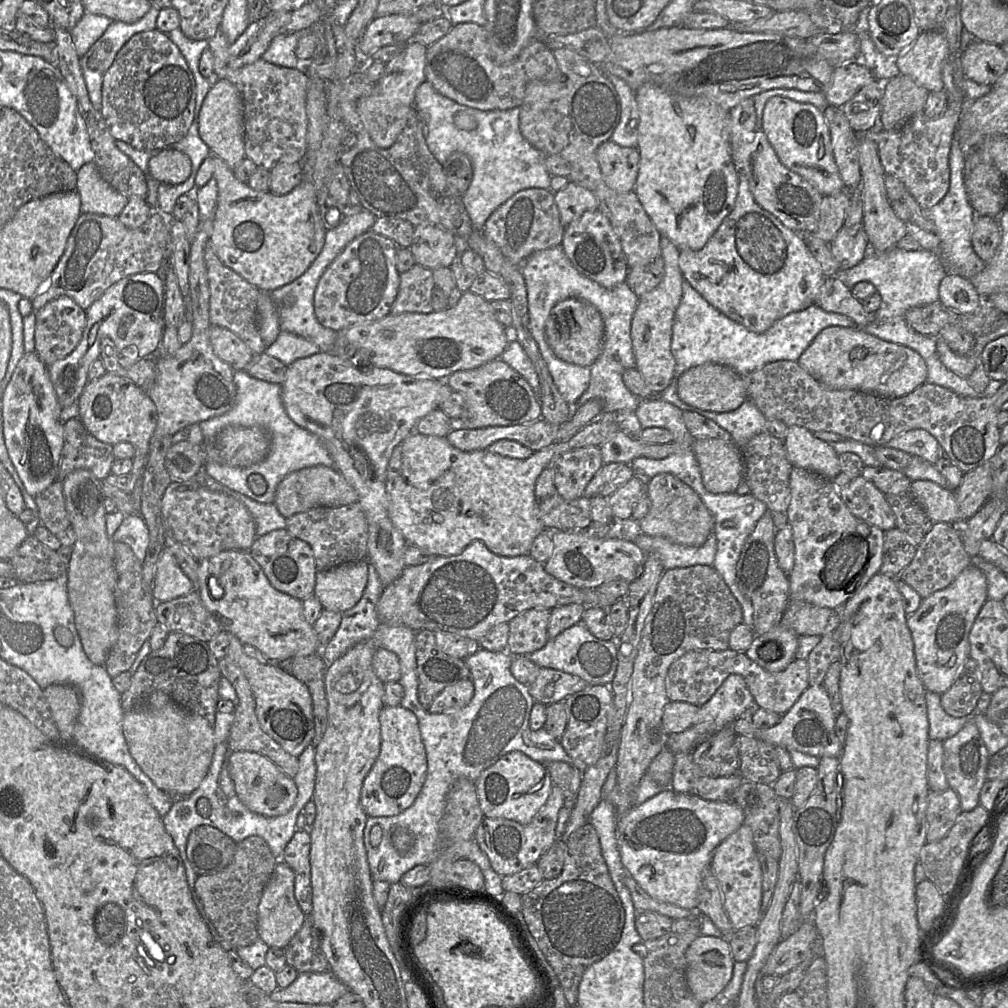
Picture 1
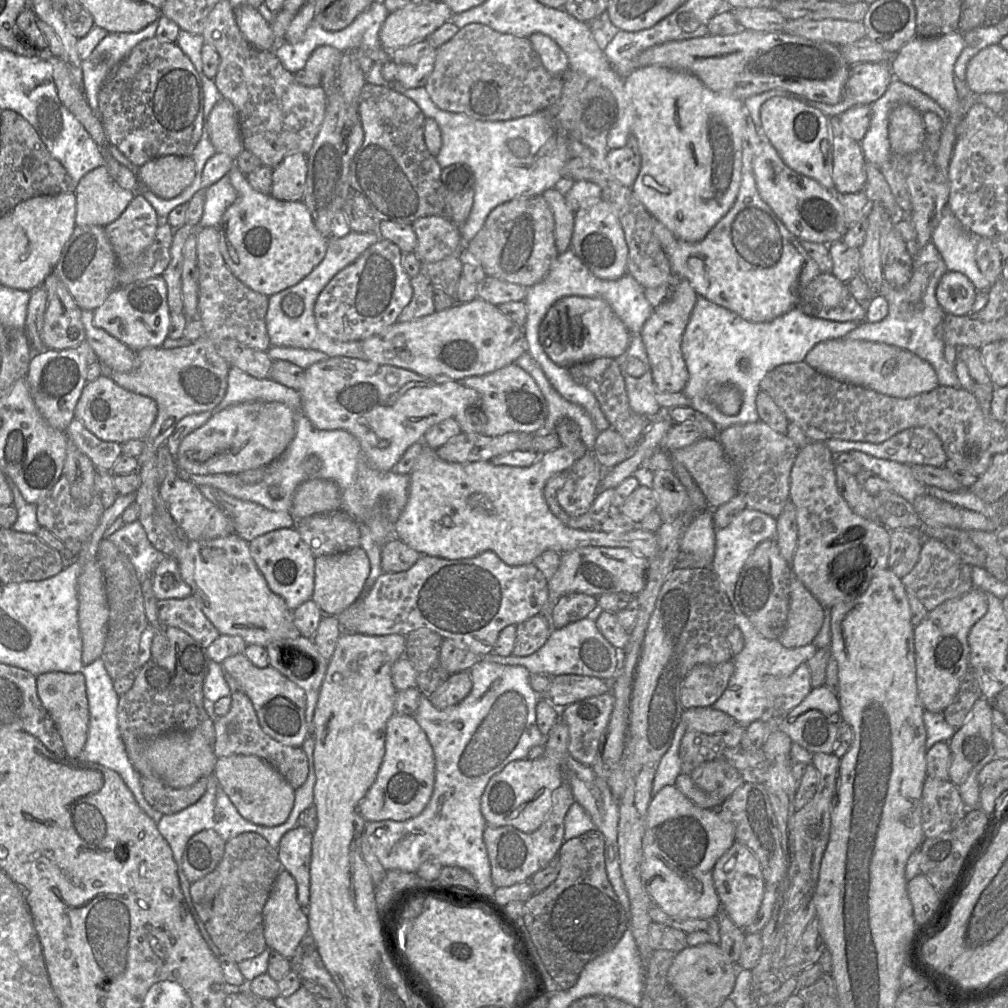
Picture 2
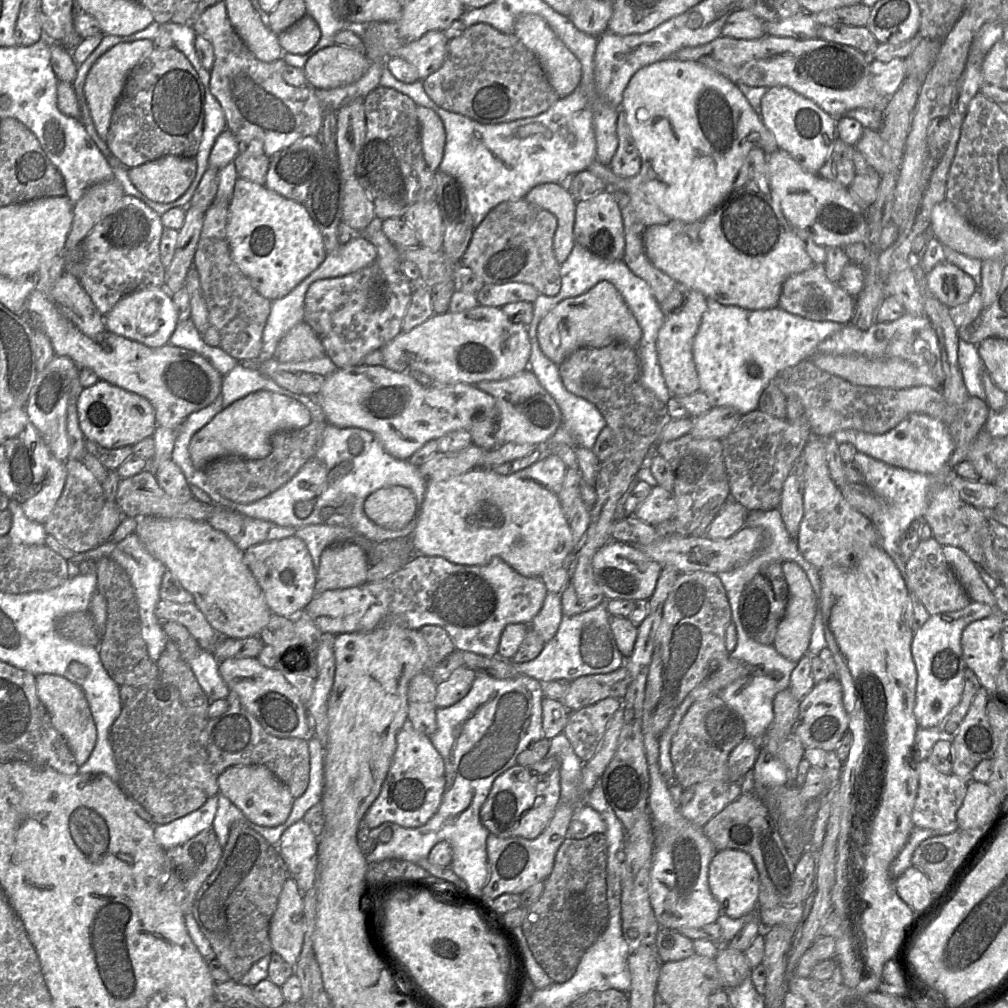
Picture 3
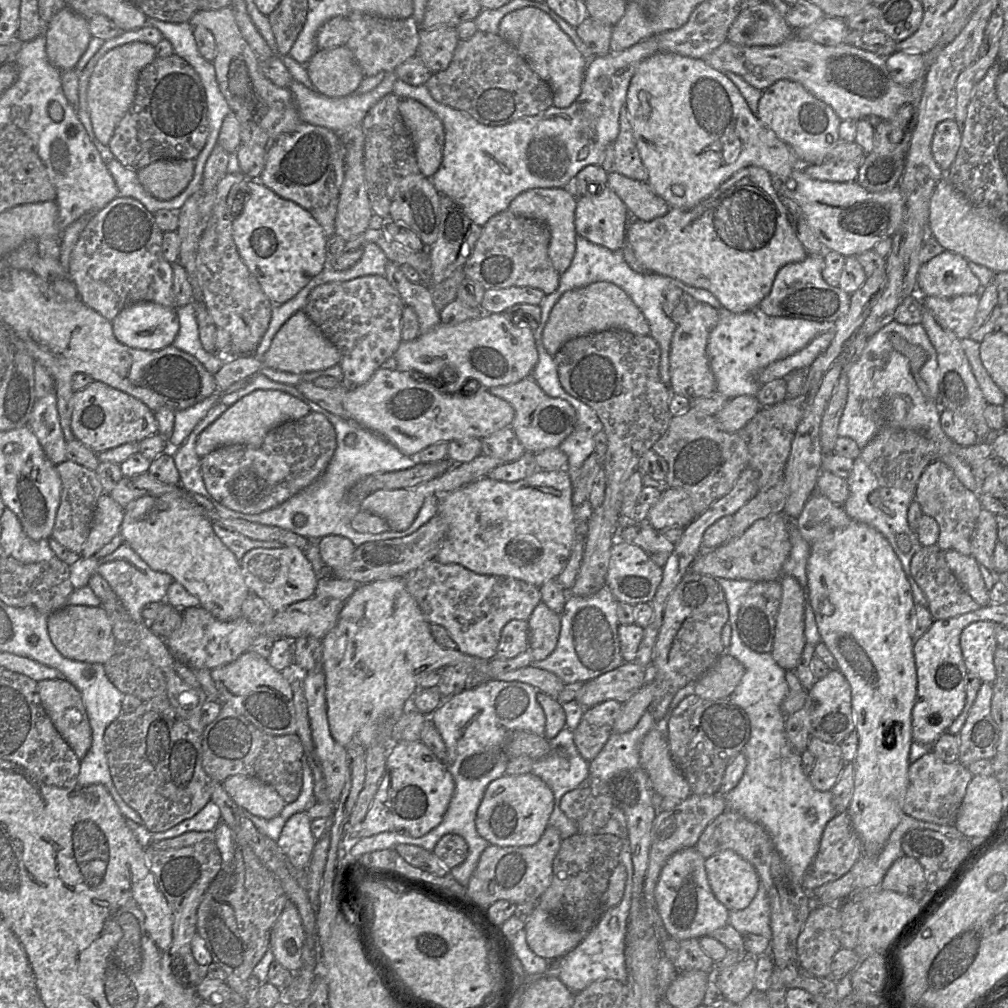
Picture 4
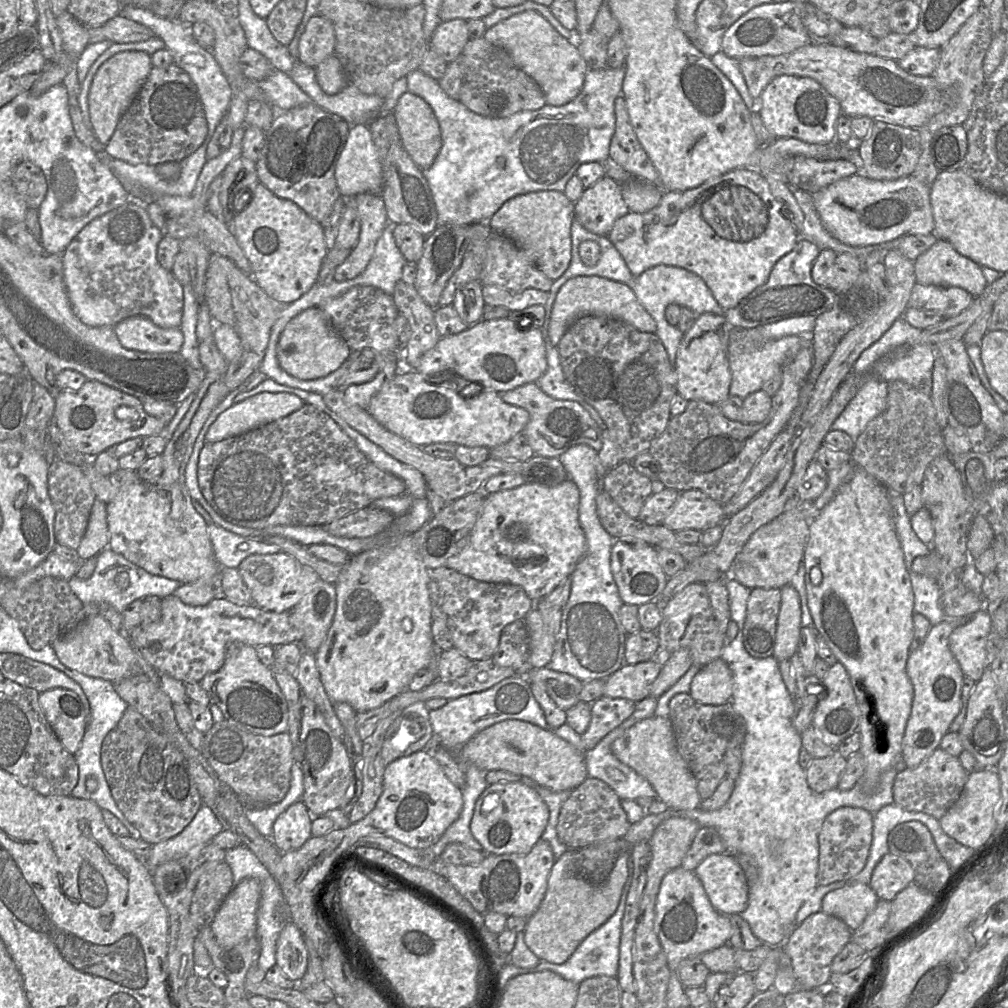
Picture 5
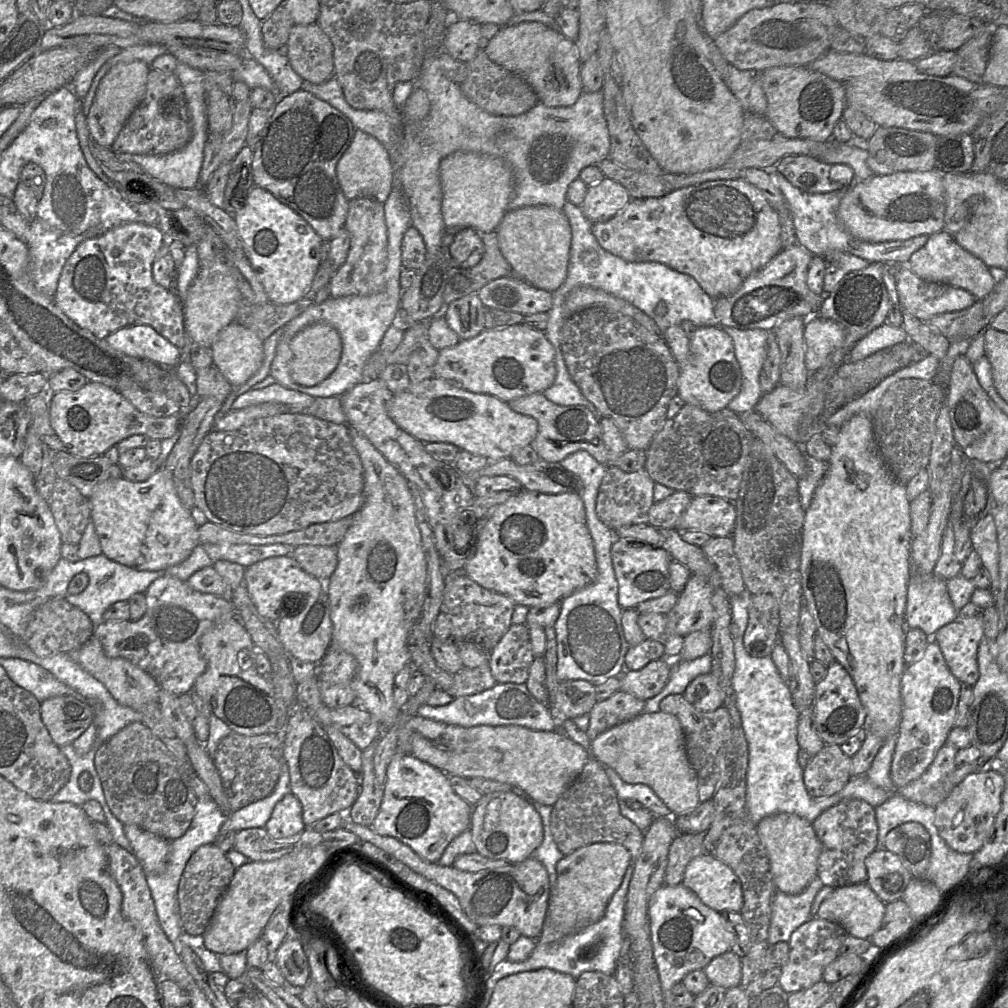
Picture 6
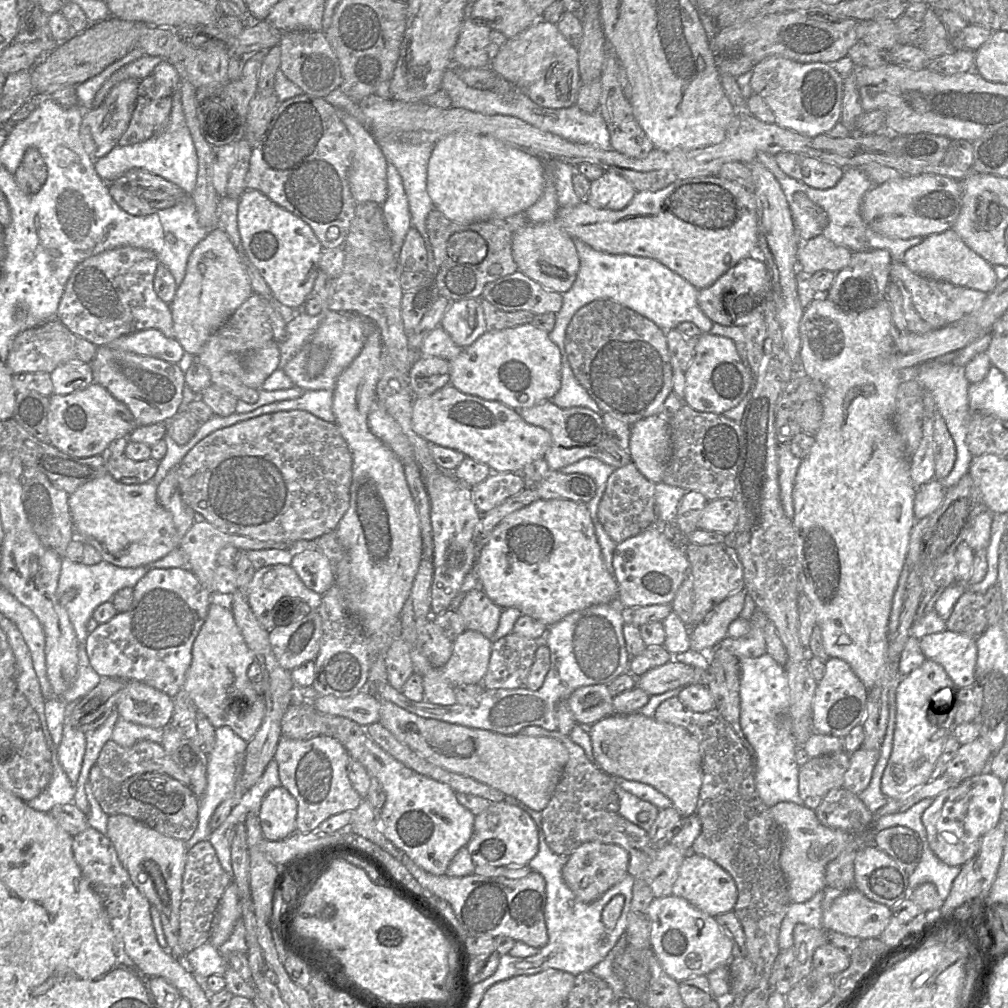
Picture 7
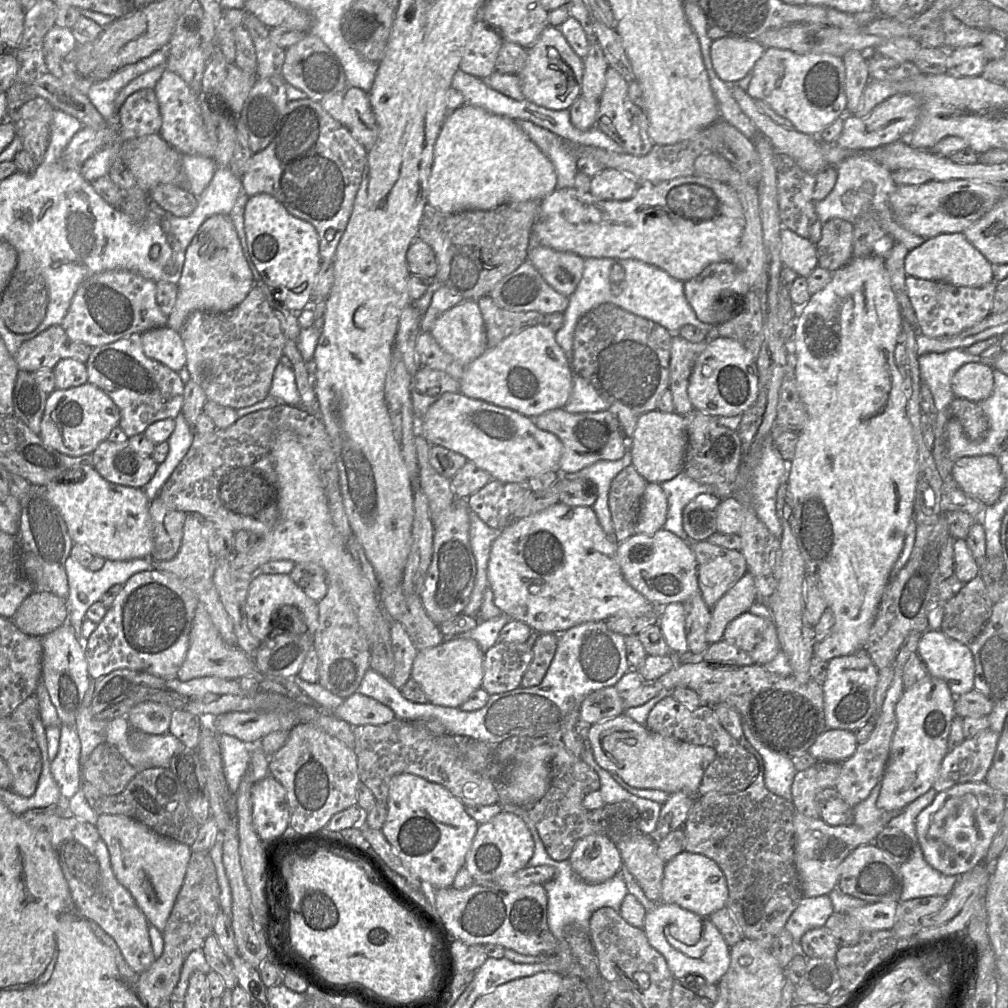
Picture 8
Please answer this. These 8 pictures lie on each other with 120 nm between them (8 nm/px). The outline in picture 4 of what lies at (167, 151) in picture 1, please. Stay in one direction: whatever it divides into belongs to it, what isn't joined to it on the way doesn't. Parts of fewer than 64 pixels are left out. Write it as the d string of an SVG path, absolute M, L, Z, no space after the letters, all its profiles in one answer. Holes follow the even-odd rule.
M162 159L138 170L144 188L159 200L180 195L193 179L196 160Z

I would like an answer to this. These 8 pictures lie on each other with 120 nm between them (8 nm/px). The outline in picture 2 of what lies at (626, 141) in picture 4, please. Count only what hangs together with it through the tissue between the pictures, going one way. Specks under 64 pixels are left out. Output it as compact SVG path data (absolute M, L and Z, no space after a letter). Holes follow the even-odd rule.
M630 134L624 147L608 151L607 163L611 174L624 186L631 188L641 167L637 139Z

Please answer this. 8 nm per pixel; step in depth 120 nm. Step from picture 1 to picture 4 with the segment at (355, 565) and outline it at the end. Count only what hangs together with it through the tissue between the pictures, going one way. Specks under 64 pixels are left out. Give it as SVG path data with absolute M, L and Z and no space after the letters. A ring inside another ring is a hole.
M328 535L318 542L320 557L325 567L334 572L347 566L355 552L355 545L348 539L339 535Z

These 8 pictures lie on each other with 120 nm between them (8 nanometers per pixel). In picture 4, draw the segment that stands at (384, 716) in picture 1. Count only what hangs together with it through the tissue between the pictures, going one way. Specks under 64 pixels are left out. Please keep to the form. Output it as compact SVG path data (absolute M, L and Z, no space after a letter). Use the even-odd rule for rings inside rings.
M421 740L393 742L387 754L385 775L364 820L355 826L349 824L344 833L345 851L350 851L362 838L386 831L405 833L414 838L424 836L442 821L454 790L454 778L447 765L439 760Z

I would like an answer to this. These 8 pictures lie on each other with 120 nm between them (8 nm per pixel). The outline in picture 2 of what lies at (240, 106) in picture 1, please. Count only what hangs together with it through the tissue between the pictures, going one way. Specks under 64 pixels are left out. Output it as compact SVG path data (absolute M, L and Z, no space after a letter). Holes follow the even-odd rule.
M221 98L216 103L209 116L208 131L216 152L236 160L244 146L237 111L231 101Z

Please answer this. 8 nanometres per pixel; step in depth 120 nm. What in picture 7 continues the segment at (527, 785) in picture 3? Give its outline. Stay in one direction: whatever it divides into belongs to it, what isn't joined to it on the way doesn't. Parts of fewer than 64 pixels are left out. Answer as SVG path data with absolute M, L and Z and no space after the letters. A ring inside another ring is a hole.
M504 801L491 803L475 817L473 834L467 848L476 866L526 866L539 849L537 825L532 817L518 806Z

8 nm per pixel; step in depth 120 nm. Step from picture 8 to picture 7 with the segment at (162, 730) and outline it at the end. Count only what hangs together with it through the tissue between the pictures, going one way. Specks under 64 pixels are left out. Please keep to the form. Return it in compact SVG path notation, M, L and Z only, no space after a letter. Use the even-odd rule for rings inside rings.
M127 681L120 693L116 710L125 721L163 729L171 722L174 699L145 683Z

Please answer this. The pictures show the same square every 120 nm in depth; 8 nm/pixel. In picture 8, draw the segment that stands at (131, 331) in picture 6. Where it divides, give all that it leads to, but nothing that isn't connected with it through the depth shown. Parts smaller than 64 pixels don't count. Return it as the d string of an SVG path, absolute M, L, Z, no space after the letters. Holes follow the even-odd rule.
M168 326L155 328L142 334L145 355L179 372L186 366L187 355L180 333Z

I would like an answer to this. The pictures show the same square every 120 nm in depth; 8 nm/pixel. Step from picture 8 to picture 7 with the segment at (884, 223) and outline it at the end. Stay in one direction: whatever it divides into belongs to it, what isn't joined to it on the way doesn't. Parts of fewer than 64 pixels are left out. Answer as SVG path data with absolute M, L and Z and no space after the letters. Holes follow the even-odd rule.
M758 154L757 160L771 172L780 185L801 243L814 237L822 236L836 245L850 249L852 252L875 249L887 250L894 262L903 261L906 251L921 244L924 240L924 237L910 239L887 237L869 228L861 213L861 203L864 195L874 184L860 168L850 167L844 169L842 178L834 187L827 190L818 190L785 175L778 167L774 155Z

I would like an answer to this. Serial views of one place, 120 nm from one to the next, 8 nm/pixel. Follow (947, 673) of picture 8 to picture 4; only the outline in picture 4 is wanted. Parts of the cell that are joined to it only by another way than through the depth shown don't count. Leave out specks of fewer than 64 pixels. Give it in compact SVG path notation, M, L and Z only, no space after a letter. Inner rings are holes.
M975 621L960 634L960 648L967 671L989 684L997 678L993 664L994 652L998 647L995 626L992 621Z

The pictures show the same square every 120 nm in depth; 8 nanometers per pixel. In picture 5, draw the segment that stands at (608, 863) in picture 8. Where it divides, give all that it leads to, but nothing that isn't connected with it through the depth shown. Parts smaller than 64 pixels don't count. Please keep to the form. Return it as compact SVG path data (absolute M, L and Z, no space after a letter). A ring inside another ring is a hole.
M568 849L556 859L548 878L545 896L537 911L528 918L524 929L527 947L541 961L565 963L581 942L615 913L628 877L630 853L621 854L609 877L598 884L585 880L569 869L569 861L572 861L575 853L575 849Z

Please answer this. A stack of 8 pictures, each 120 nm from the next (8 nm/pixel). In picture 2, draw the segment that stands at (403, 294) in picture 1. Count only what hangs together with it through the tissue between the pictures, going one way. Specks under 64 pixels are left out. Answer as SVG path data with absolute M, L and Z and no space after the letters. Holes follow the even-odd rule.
M423 264L422 269L418 273L418 275L411 279L411 285L412 285L412 299L399 315L398 322L412 321L418 318L428 316L436 311L433 302L434 285L432 284L427 273L424 271Z

